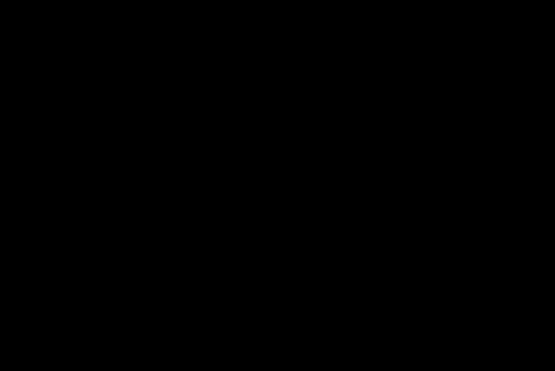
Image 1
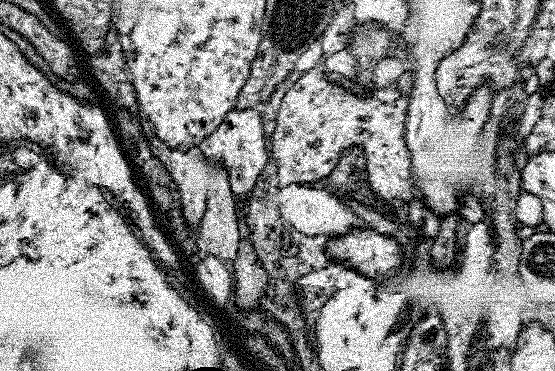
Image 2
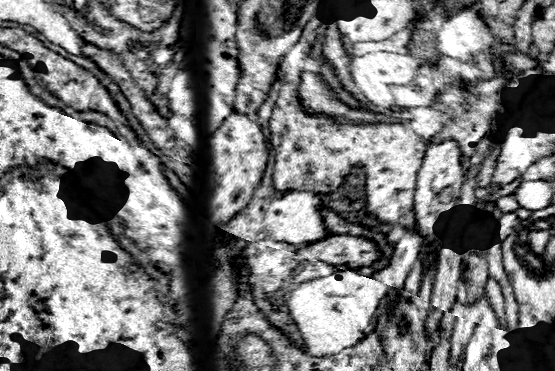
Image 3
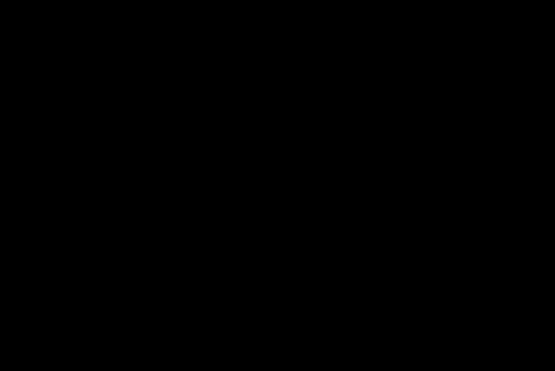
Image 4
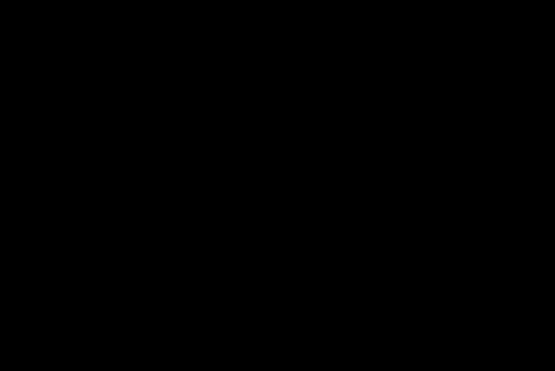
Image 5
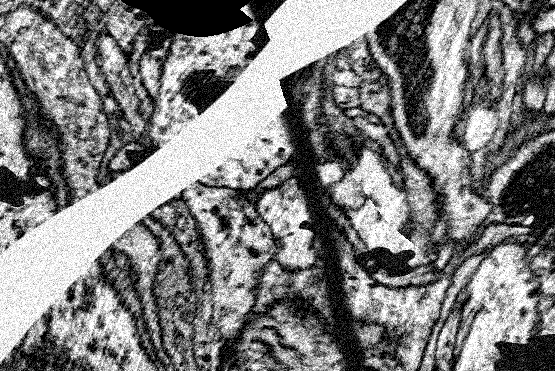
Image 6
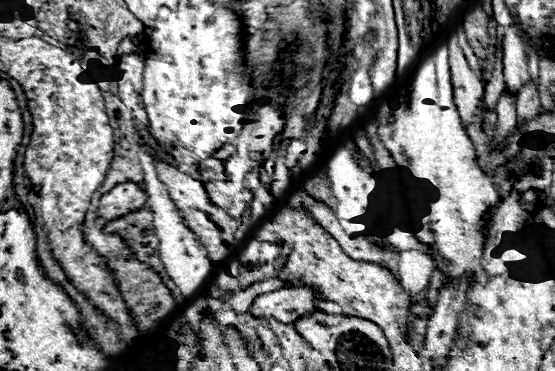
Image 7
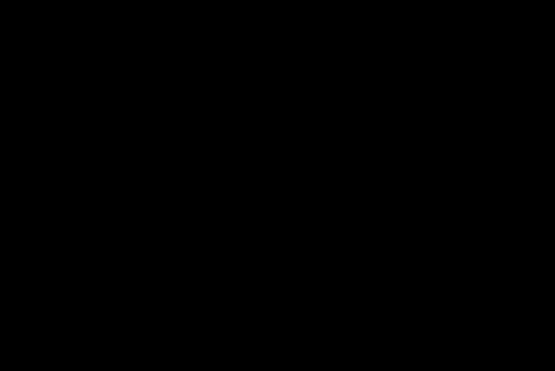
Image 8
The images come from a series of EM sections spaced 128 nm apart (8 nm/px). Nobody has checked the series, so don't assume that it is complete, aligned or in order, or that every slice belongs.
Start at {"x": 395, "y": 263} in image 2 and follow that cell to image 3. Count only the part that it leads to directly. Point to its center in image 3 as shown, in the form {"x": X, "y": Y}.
{"x": 351, "y": 252}

